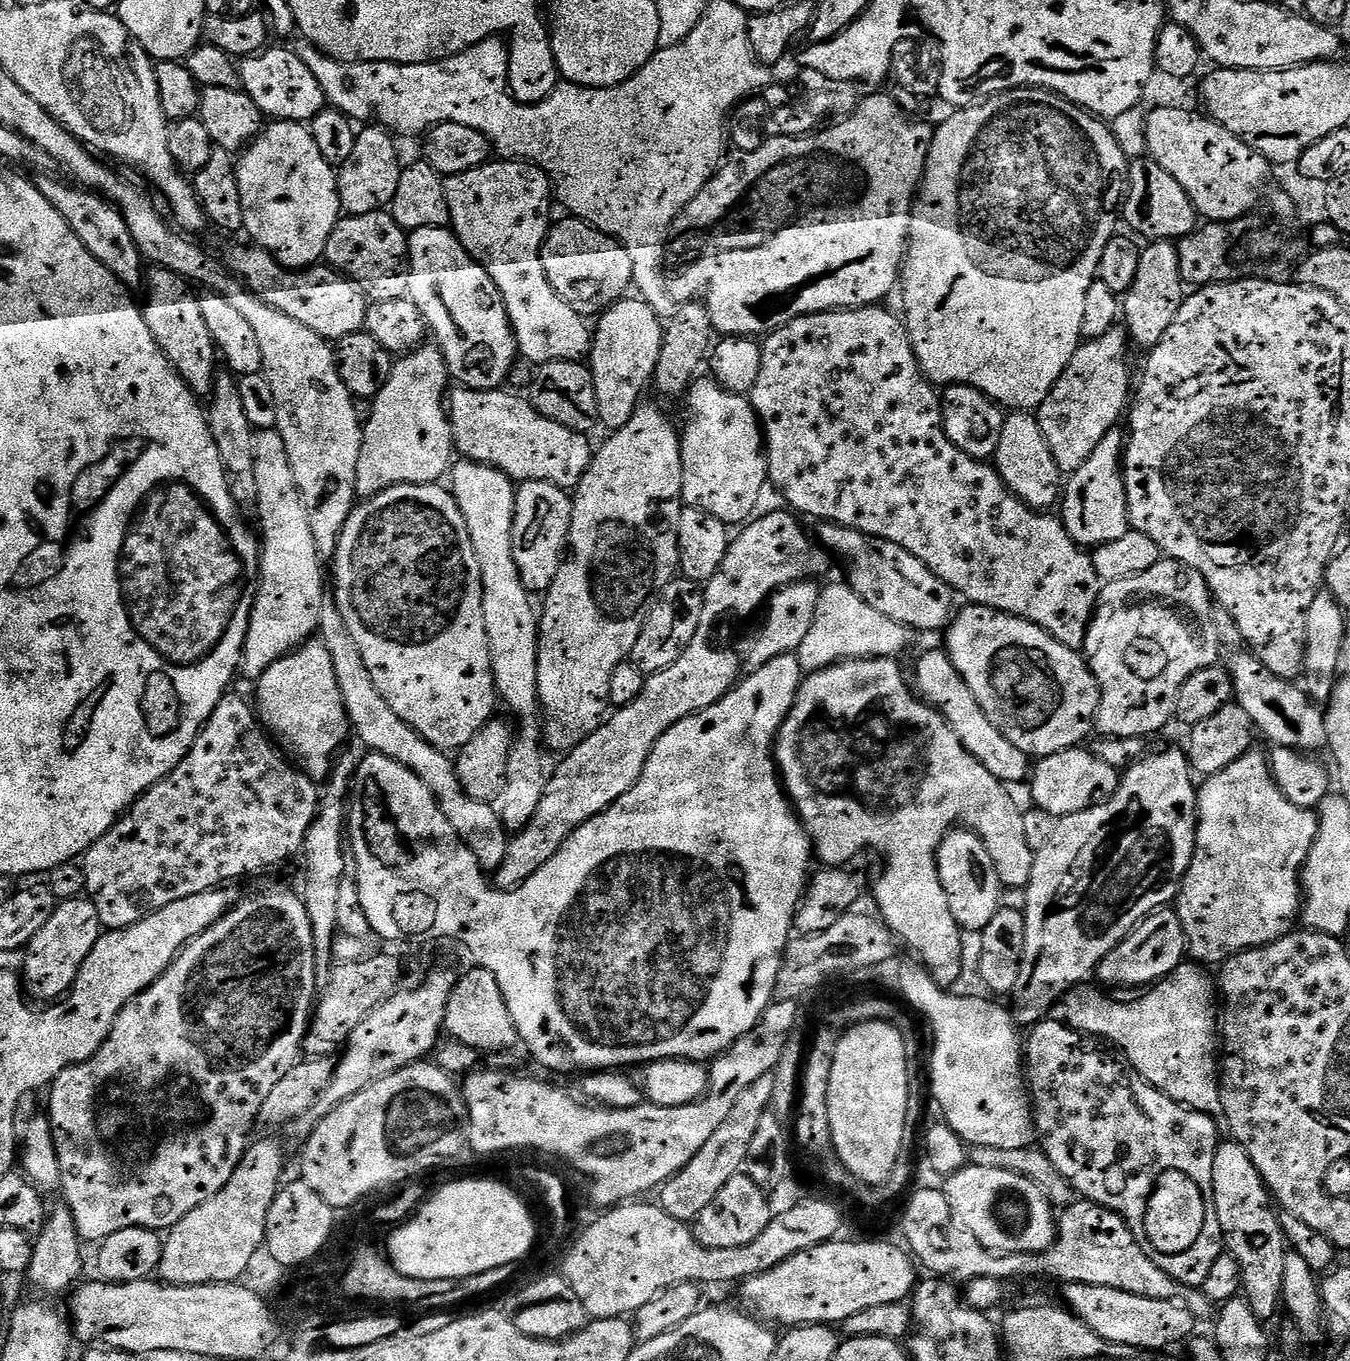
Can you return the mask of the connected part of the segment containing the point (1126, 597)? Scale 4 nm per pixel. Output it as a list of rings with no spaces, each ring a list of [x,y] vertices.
[[[1167,558],[1150,566],[1146,574],[1122,578],[1101,587],[1082,649],[1083,655],[1090,658],[1096,685],[1100,687],[1100,705],[1094,728],[1101,737],[1151,738],[1168,723],[1173,723],[1178,706],[1178,690],[1186,678],[1190,678],[1190,674],[1198,674],[1198,670],[1214,668],[1221,663],[1222,645],[1214,626],[1213,607],[1214,597],[1202,574]]]

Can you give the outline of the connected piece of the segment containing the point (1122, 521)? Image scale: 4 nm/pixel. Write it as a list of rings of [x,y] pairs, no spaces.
[[[1119,427],[1112,428],[1106,434],[1106,438],[1102,438],[1102,442],[1098,442],[1094,454],[1090,454],[1090,458],[1086,458],[1086,462],[1082,462],[1082,466],[1078,466],[1078,470],[1071,473],[1063,485],[1062,503],[1058,508],[1059,515],[1062,517],[1064,529],[1070,534],[1072,541],[1085,550],[1095,550],[1100,544],[1114,542],[1116,539],[1122,538],[1122,534],[1126,534],[1130,530],[1126,486],[1124,485],[1125,443],[1125,433]]]

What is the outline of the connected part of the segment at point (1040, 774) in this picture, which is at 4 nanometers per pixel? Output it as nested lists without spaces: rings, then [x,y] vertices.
[[[1077,746],[1067,748],[1053,756],[1045,756],[1040,764],[1031,769],[1030,785],[1032,784],[1031,803],[1038,808],[1050,810],[1057,818],[1078,814],[1095,804],[1109,800],[1120,784],[1121,773],[1114,766],[1106,766],[1102,758],[1095,756],[1091,750]]]

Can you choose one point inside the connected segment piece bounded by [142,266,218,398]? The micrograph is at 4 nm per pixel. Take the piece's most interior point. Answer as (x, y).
(174, 314)

